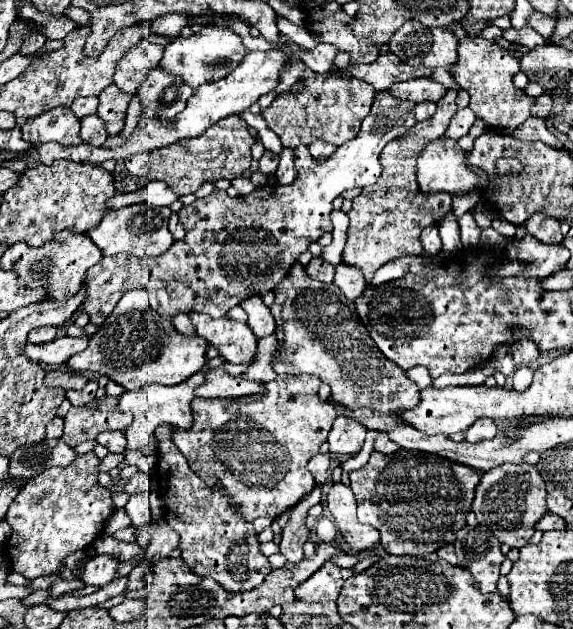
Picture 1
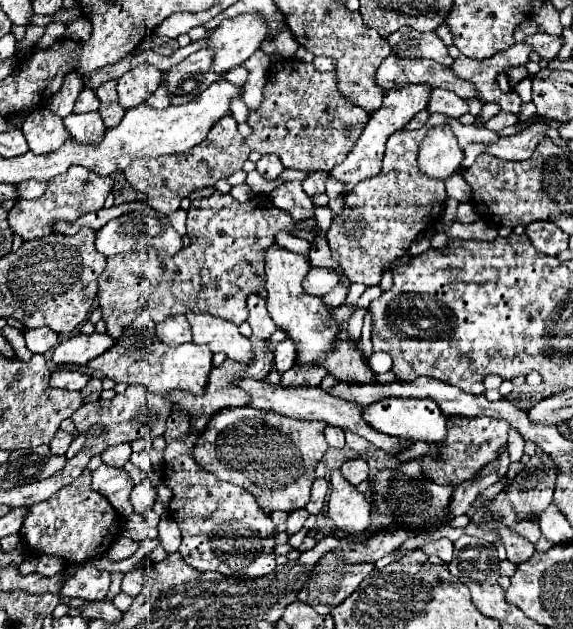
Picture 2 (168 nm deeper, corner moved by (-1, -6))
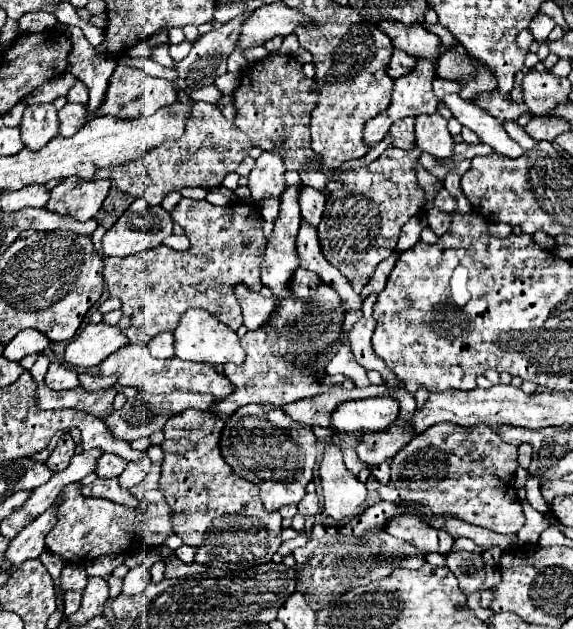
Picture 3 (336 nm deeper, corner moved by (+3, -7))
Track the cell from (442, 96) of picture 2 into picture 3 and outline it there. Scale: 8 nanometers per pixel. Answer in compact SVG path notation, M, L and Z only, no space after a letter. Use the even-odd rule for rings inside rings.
M446 94L442 102L458 122L474 130L480 136L480 140L492 146L498 154L504 154L508 158L518 158L524 154L520 144L512 140L502 128L502 120L490 116L488 112L478 108L474 102L464 101L458 94Z

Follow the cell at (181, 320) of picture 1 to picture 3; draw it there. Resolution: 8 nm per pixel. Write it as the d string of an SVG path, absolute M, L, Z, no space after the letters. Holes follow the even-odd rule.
M162 332L162 334L154 336L148 342L148 348L154 358L172 358L174 356L174 334Z

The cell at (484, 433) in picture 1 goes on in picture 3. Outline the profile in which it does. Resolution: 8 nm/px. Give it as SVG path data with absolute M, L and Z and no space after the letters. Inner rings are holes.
M442 422L420 432L394 456L390 480L404 502L422 502L436 514L448 514L500 534L516 534L524 524L516 486L508 490L518 468L516 456L516 446L506 444L492 426L466 428Z

